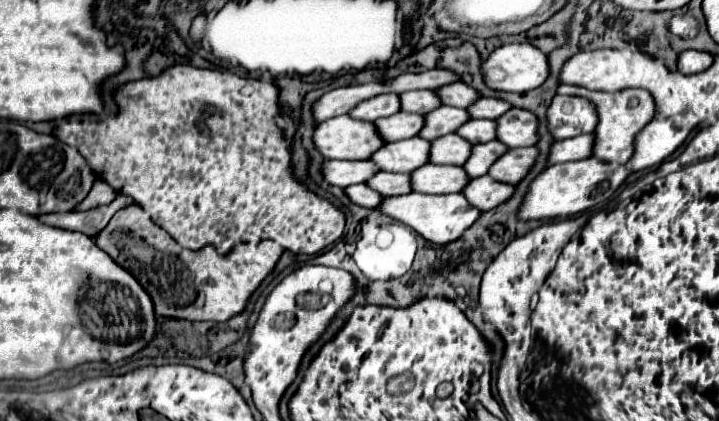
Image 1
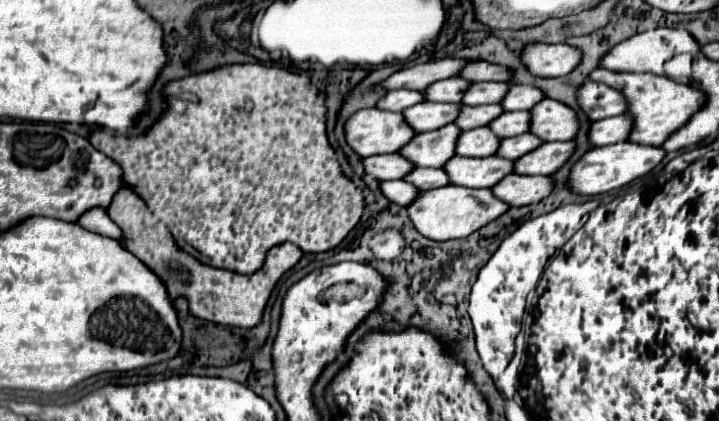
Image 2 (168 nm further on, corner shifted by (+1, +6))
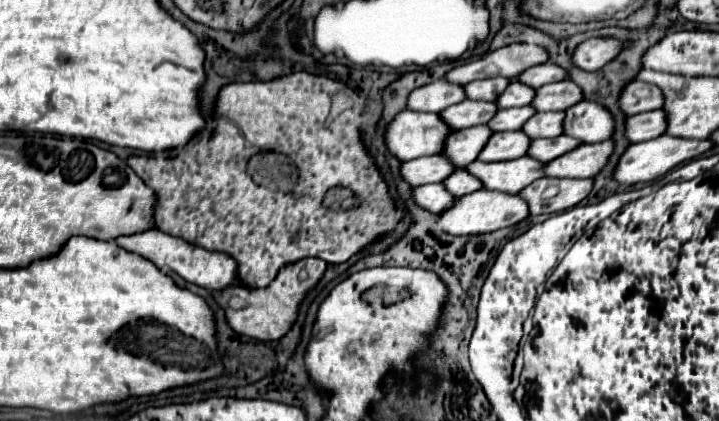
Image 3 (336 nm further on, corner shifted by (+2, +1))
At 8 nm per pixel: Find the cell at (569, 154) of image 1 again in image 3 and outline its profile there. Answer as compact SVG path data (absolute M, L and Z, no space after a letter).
M665 110L641 112L627 120L627 136L631 142L645 142L665 134Z

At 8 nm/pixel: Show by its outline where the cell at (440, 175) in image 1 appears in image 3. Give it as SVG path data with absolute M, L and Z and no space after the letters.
M523 156L517 160L509 162L479 162L475 160L473 164L467 166L467 172L483 180L485 188L489 190L501 190L509 194L519 194L525 186L531 182L543 178L543 166L545 162L535 160L533 156Z

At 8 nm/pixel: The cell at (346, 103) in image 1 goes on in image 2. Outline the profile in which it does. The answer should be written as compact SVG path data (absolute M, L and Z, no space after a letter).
M440 59L440 61L430 61L430 63L422 63L422 65L414 65L414 67L404 67L394 71L388 79L380 81L376 87L382 89L426 89L430 83L440 81L440 79L448 79L454 77L462 65L468 59Z

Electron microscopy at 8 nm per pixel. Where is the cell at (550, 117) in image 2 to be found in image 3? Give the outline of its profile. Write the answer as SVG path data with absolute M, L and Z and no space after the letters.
M579 102L565 110L565 134L581 138L583 142L603 142L615 132L613 114L599 102Z

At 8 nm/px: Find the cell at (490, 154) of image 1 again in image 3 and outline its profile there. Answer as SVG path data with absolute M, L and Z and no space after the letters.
M563 134L563 136L557 136L557 138L553 138L553 140L535 140L535 142L531 144L531 148L529 148L527 154L533 156L533 158L537 158L537 160L551 162L551 160L555 160L555 158L559 158L559 156L575 150L575 148L581 146L581 144L583 144L581 140Z

